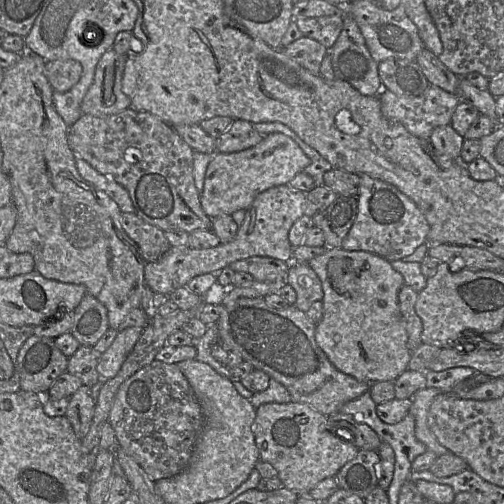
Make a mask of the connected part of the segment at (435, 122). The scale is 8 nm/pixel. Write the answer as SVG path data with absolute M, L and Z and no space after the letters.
M429 85L419 96L399 96L382 89L379 93L381 112L390 121L400 123L412 135L424 140L430 140L432 131L439 126L451 125L453 112L461 101L459 96L442 88Z

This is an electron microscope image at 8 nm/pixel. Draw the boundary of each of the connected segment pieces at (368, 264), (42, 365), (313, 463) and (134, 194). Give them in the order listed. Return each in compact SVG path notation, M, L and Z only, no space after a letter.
M327 248L324 254L313 258L307 264L319 277L323 289L323 315L315 327L317 345L339 371L360 382L393 382L408 369L412 354L407 347L407 331L398 303L398 293L405 285L402 275L388 260L376 254L342 248Z
M32 336L20 348L18 364L20 392L47 393L57 377L66 372L68 357L56 347L54 339Z
M297 402L267 403L256 409L256 418L252 426L260 460L269 462L277 471L284 487L299 493L309 493L319 482L328 477L335 477L339 470L354 459L359 451L355 446L348 445L331 433L330 422L313 407Z
M129 107L117 114L108 116L94 116L83 114L73 125L68 128L67 132L69 145L76 157L80 157L88 162L94 169L103 175L112 178L114 181L122 185L129 193L134 206L134 213L144 220L146 223L158 227L162 231L182 230L191 233L195 230L211 231L213 219L208 217L201 206L199 192L196 188L193 178L193 149L175 132L173 127L149 113L133 109Z

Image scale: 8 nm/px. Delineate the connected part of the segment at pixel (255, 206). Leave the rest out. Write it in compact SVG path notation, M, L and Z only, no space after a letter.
M290 185L273 187L260 193L245 210L245 219L239 225L232 242L206 249L194 249L190 246L170 247L157 261L145 264L146 286L154 293L168 296L173 291L185 287L194 277L207 273L217 274L238 260L260 256L293 262L293 246L288 235L292 225L305 214L306 195L307 193Z

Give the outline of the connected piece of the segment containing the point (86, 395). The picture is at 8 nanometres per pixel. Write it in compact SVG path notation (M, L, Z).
M84 386L70 398L65 417L70 421L78 439L83 439L90 430L96 403L90 396L90 388Z

